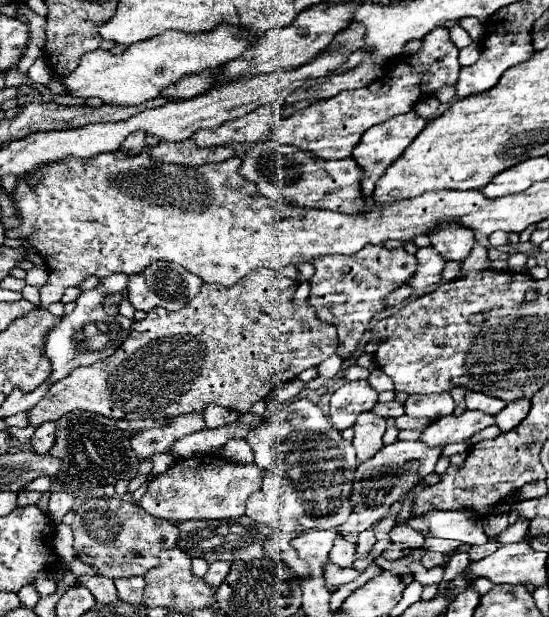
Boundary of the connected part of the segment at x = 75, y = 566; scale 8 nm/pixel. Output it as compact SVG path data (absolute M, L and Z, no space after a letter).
M75 558L73 561L71 561L68 567L76 578L79 578L80 575L98 575L96 570L82 563L82 561L80 561L78 558Z

